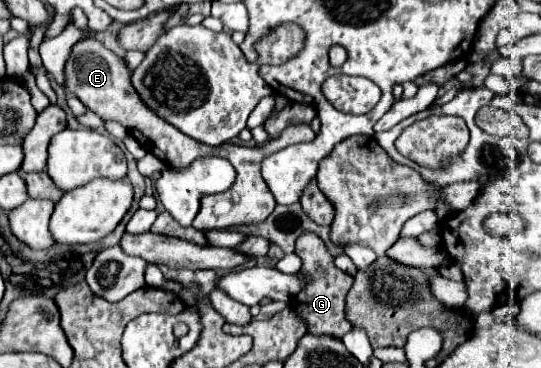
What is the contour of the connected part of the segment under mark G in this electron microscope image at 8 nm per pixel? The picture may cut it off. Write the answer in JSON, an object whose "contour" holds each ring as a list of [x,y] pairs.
{"contour":[[[302,231],[302,235],[296,239],[296,255],[302,259],[302,273],[312,277],[310,285],[302,289],[292,301],[290,307],[298,311],[298,315],[308,323],[308,331],[314,335],[332,335],[332,337],[342,337],[344,333],[350,331],[350,321],[344,315],[344,299],[346,293],[350,291],[354,279],[352,275],[340,271],[334,267],[334,257],[330,255],[326,243],[314,233],[314,231]]]}

